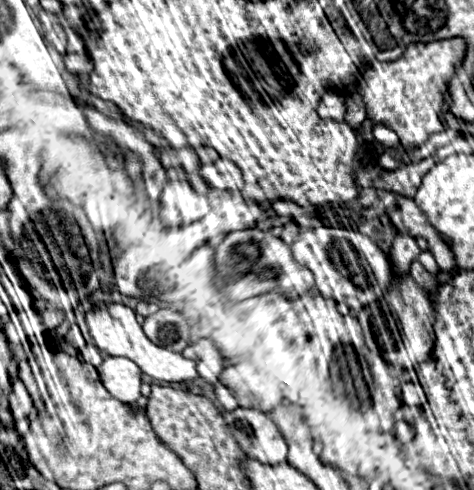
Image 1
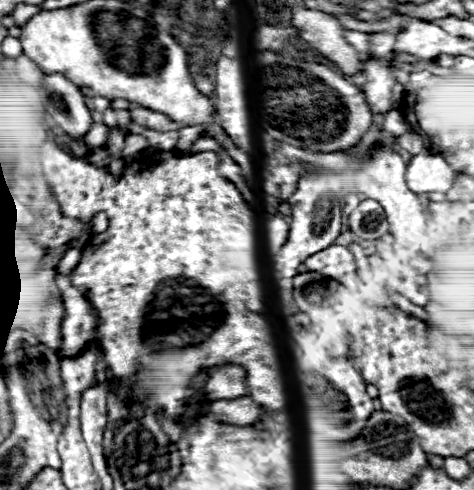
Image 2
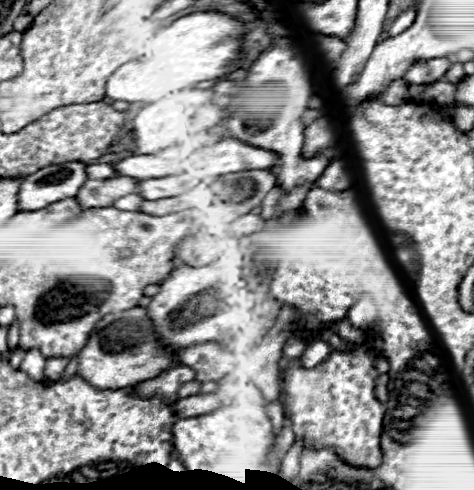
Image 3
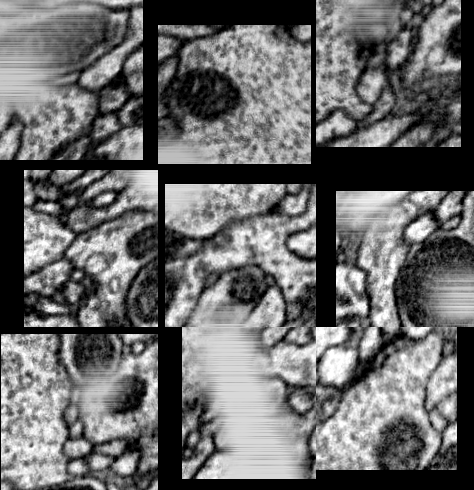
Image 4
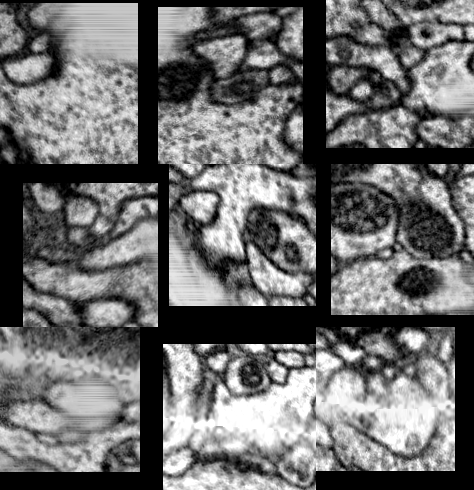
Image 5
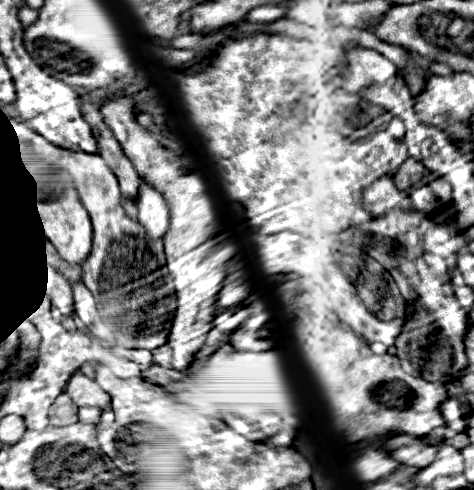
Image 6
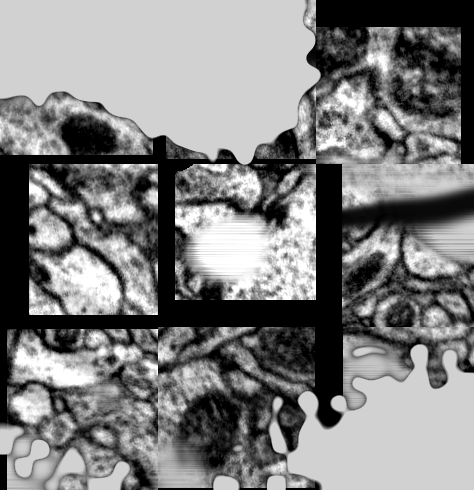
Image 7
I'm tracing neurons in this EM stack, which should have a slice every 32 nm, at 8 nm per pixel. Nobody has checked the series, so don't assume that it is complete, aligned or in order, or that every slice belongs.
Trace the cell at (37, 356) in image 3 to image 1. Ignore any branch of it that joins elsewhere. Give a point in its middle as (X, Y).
(409, 415)

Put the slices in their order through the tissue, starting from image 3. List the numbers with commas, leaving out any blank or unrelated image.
3, 1, 2, 7, 4, 5, 6

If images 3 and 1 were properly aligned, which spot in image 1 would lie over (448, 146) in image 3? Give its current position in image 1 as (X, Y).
(132, 16)

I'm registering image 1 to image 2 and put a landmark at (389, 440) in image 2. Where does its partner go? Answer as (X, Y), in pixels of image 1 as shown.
(385, 325)

